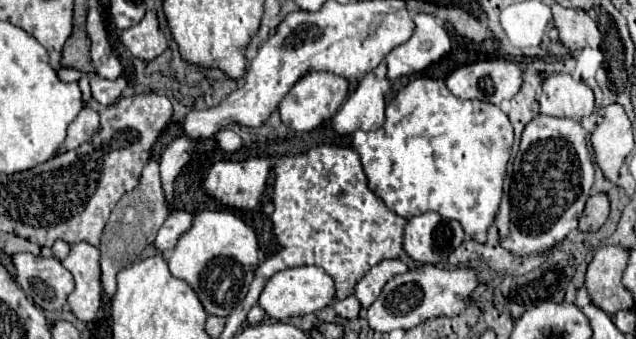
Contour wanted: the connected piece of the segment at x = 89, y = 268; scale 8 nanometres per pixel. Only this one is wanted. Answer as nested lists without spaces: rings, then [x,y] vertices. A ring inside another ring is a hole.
[[[77,243],[71,247],[63,267],[75,277],[75,291],[69,295],[69,307],[83,323],[95,319],[101,305],[101,281],[99,281],[99,249],[91,243]]]

